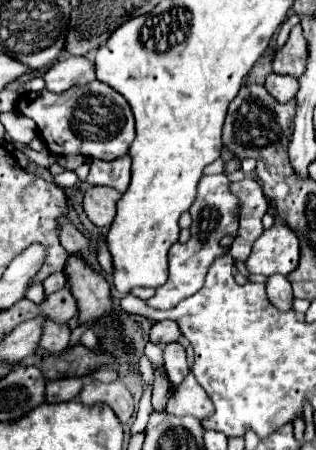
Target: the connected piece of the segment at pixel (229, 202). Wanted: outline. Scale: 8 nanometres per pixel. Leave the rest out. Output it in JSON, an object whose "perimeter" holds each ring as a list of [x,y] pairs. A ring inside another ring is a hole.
{"perimeter":[[[226,174],[202,176],[202,180],[198,184],[198,202],[194,200],[194,204],[190,206],[190,216],[192,216],[192,224],[194,224],[192,238],[186,244],[180,244],[180,242],[172,244],[172,248],[168,252],[168,266],[170,266],[168,282],[164,286],[156,288],[154,298],[146,300],[152,308],[170,310],[184,298],[196,294],[204,284],[204,276],[206,276],[208,268],[214,264],[216,258],[226,254],[226,250],[220,246],[220,238],[224,234],[236,234],[236,228],[238,228],[238,198],[232,196],[230,180],[226,178]],[[194,214],[198,214],[196,216],[198,224],[194,224]]]}

